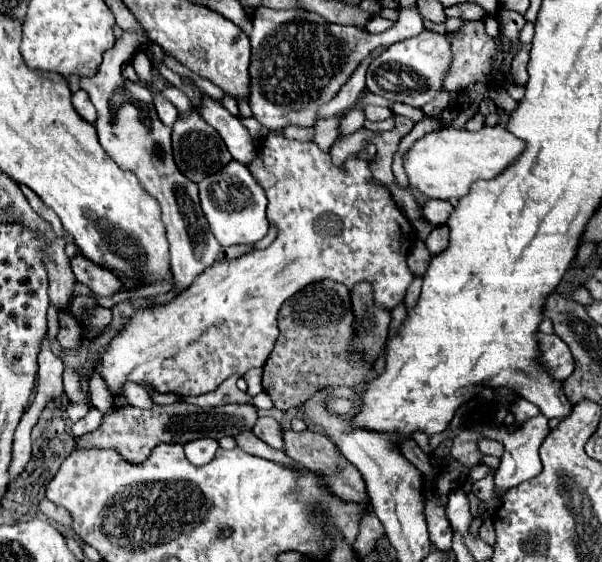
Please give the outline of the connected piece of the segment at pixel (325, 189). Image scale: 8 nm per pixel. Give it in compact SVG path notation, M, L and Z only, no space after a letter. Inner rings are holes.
M268 134L256 160L248 166L262 182L268 196L268 220L278 226L276 240L264 248L244 254L238 260L218 262L204 270L178 298L164 306L136 310L116 336L98 352L94 372L98 372L110 394L120 396L126 382L146 384L160 394L198 396L216 390L234 372L246 374L250 368L264 366L278 338L276 316L286 298L306 288L310 282L332 278L352 288L366 280L374 286L374 298L380 308L392 310L402 302L414 274L406 258L416 240L408 218L394 204L392 196L370 182L368 162L350 156L346 172L330 162L330 154L322 152L314 142L296 142L280 134Z

